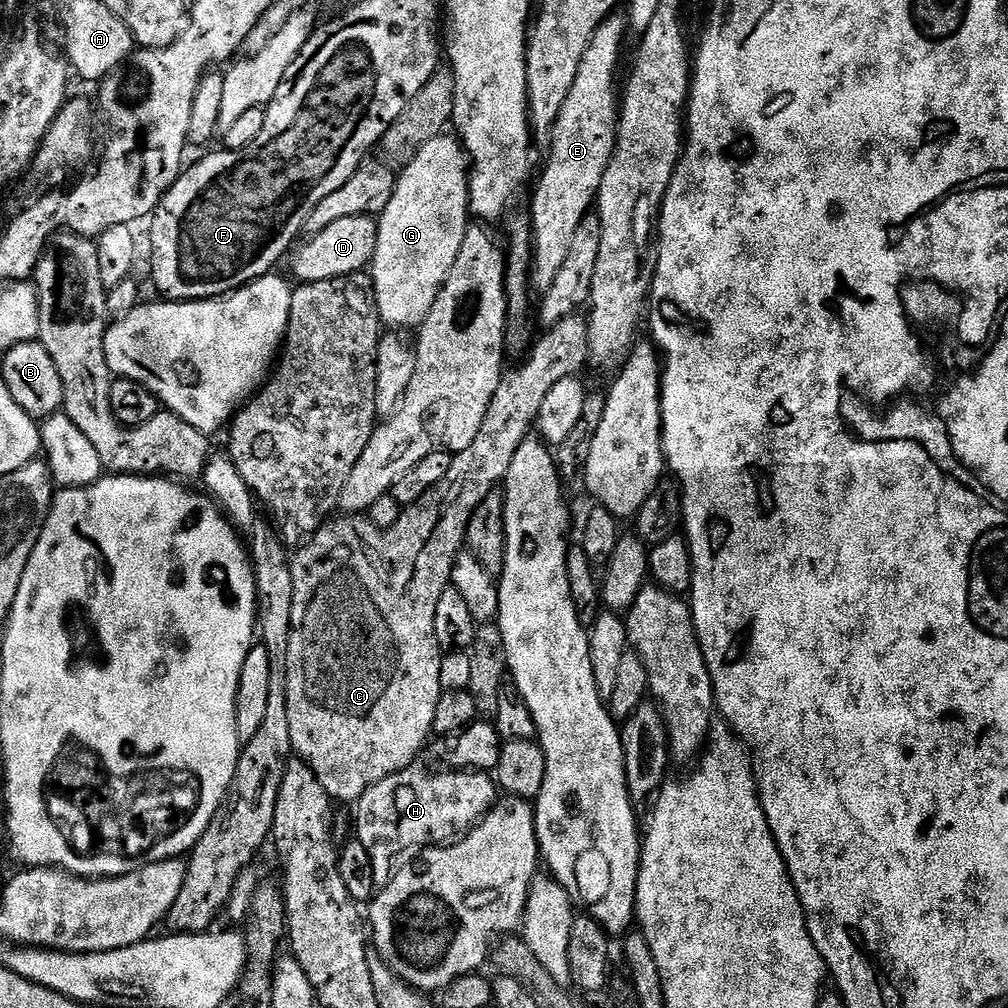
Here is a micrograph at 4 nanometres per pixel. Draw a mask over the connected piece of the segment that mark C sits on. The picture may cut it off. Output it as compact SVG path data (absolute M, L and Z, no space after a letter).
M577 314L562 318L553 328L543 333L545 336L531 345L530 351L523 357L524 365L517 372L505 371L498 382L498 390L494 390L494 398L490 402L490 410L486 410L486 418L482 418L482 430L478 430L478 438L466 446L466 450L455 453L452 465L446 478L438 482L418 502L407 505L401 511L398 522L389 528L374 526L371 520L360 514L340 514L329 519L318 529L312 539L299 545L291 557L292 573L294 574L294 607L290 613L290 654L286 654L286 707L290 717L290 742L293 753L304 760L318 774L318 782L328 791L333 801L349 800L355 802L370 790L382 778L390 778L390 774L401 772L417 763L420 751L424 748L428 736L433 735L434 710L438 707L438 698L441 694L440 679L442 678L442 650L438 646L438 634L434 634L434 614L438 610L438 598L442 598L442 590L446 590L452 583L452 571L456 565L456 556L466 544L468 523L474 510L486 499L491 492L497 491L503 485L506 474L510 470L510 462L514 462L514 454L518 454L518 446L530 435L536 423L538 414L542 410L542 402L546 394L562 378L580 376L583 368L590 364L588 354L588 321L583 315Z

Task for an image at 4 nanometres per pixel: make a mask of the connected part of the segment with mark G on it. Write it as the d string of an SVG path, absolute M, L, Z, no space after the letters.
M452 134L436 136L426 142L426 146L418 150L416 157L399 169L394 194L386 210L378 216L378 242L370 265L372 284L376 287L376 305L380 311L381 325L385 329L416 330L430 314L446 278L450 278L450 270L454 270L458 250L462 250L462 238L466 238L466 230L470 227L469 179L468 153L464 151L459 139Z

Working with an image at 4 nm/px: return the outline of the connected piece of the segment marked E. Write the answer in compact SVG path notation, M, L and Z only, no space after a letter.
M613 14L603 20L592 39L592 45L586 50L582 62L578 66L578 74L574 77L574 86L570 86L570 94L566 94L566 102L562 102L562 110L554 122L550 133L548 165L544 174L535 181L536 193L532 196L530 219L532 222L532 288L537 293L550 290L554 278L558 274L567 257L574 234L582 218L593 211L596 196L600 193L602 178L606 174L606 166L616 149L616 126L618 123L618 84L616 88L616 71L620 68L620 55L624 52L624 35L629 35L630 25L623 15Z

